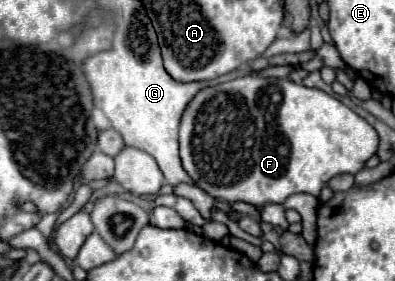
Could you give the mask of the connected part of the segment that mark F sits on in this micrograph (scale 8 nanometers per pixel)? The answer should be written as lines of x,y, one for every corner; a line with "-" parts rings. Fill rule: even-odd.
238,77
202,89
186,107
180,123
180,159
186,173
214,199
246,201
254,205
284,203
294,193
318,197
320,189
336,175
356,175
378,151
376,129
336,97
308,89
290,79

